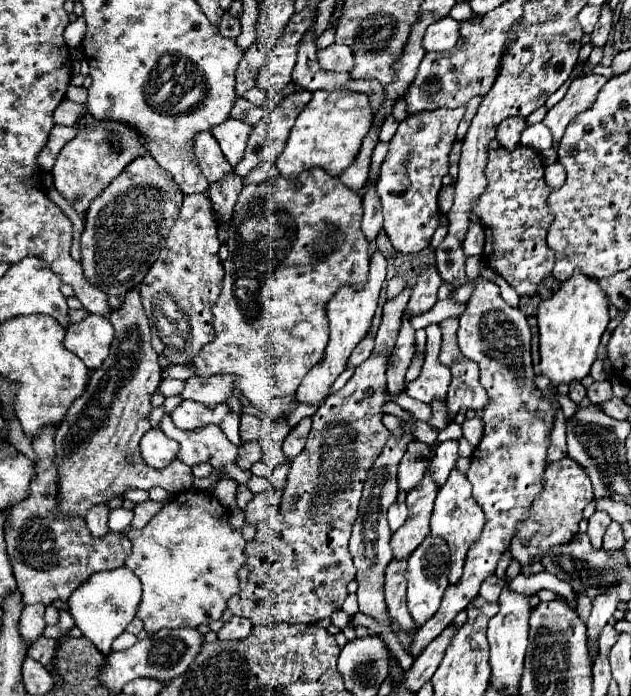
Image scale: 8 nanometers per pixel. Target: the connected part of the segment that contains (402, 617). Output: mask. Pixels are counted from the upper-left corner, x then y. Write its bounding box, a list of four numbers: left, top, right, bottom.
[385,560,415,630]

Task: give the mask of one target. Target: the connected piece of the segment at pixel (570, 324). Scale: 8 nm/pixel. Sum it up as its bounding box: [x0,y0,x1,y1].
[537,272,609,386]

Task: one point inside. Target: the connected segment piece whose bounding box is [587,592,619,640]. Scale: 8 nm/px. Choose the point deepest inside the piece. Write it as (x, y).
(603, 606)

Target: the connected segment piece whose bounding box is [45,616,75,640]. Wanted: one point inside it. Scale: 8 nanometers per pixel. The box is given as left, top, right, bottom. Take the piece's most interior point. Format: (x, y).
(65, 624)

